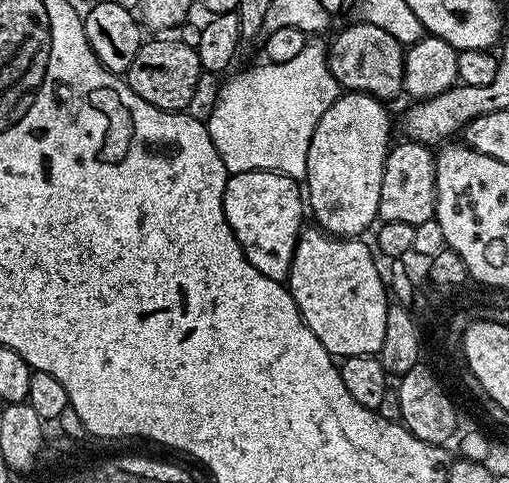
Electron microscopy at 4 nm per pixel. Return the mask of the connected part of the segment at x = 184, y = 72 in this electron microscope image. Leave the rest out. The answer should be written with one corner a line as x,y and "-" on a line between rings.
173,37
149,38
142,42
139,53
135,53
135,61
131,61
127,72
129,87
139,93
143,101
159,109
184,112
194,96
202,73
196,46
192,42
184,43
181,39
169,39

